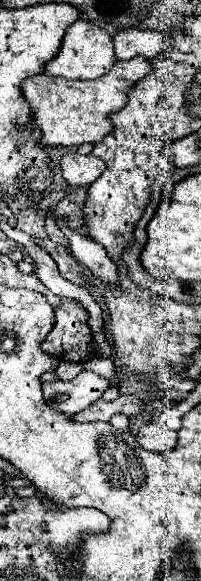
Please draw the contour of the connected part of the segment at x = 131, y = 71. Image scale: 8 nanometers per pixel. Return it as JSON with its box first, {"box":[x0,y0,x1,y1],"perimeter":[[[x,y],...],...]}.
{"box":[22,57,152,147],"perimeter":[[[144,57],[118,61],[108,75],[94,81],[70,81],[50,75],[34,75],[22,83],[22,93],[32,107],[34,127],[42,131],[42,145],[78,147],[82,143],[98,143],[110,131],[110,113],[120,111],[126,105],[126,95],[132,85],[142,81],[152,71],[152,63]]]}

